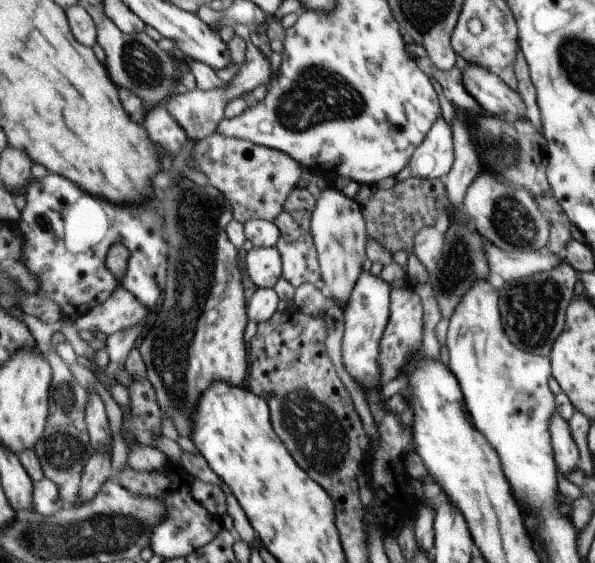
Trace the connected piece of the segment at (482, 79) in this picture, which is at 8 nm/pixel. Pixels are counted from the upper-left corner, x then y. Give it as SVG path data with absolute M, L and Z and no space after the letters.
M476 64L464 65L461 80L485 114L503 117L504 113L511 113L518 119L524 119L525 103L522 96L515 88L508 87L503 79L492 75L487 68Z

